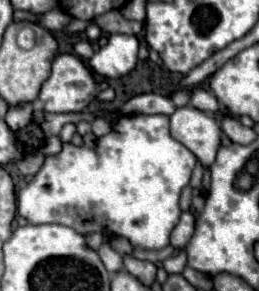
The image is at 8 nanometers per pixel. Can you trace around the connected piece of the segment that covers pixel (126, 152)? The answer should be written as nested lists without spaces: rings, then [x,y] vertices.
[[[152,114],[152,116],[120,116],[118,120],[112,122],[112,130],[104,136],[100,136],[96,140],[96,146],[94,148],[88,148],[88,146],[74,146],[70,142],[64,142],[62,144],[62,150],[54,156],[46,156],[42,168],[38,170],[38,174],[18,190],[16,194],[16,206],[18,206],[18,216],[20,218],[26,218],[28,224],[46,224],[46,222],[54,222],[54,224],[64,224],[64,226],[70,226],[74,228],[76,232],[80,234],[92,234],[92,232],[100,232],[100,234],[108,234],[108,236],[122,236],[122,238],[128,238],[130,244],[134,248],[140,248],[140,250],[162,250],[168,246],[168,238],[170,238],[170,232],[172,228],[178,224],[178,218],[180,218],[180,208],[178,208],[178,200],[180,200],[180,192],[182,188],[190,182],[190,176],[192,176],[192,170],[196,166],[196,156],[186,148],[182,146],[178,140],[174,140],[170,136],[170,118],[164,116],[164,114]]]

